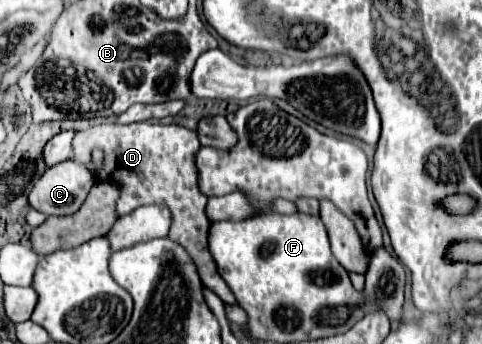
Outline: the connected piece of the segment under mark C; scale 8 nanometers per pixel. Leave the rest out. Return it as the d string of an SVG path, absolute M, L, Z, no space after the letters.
M68 159L46 169L30 191L28 201L46 215L72 215L82 207L94 183L94 175L84 163Z

